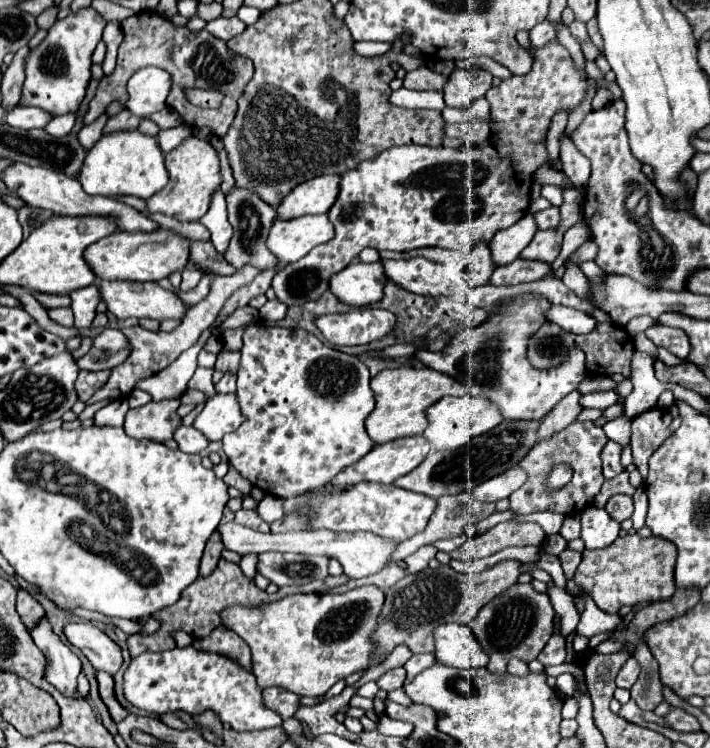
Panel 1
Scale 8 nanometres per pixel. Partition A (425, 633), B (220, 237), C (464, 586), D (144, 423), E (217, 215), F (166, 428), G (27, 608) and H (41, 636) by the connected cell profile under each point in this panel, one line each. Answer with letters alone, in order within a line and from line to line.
A C
B E
D F
G
H

